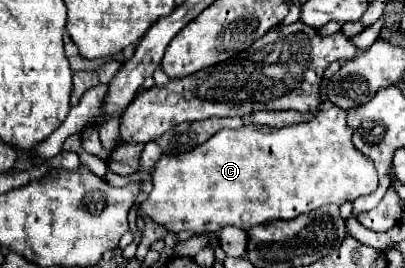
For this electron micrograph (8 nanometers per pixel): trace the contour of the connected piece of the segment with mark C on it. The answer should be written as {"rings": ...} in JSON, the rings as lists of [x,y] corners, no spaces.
{"rings":[[[330,106],[320,110],[310,122],[284,128],[242,126],[240,130],[220,130],[198,148],[180,156],[162,156],[150,170],[154,190],[140,204],[140,212],[170,232],[218,232],[224,226],[250,230],[274,220],[292,220],[304,212],[344,202],[354,202],[362,194],[370,194],[378,186],[372,160],[358,152],[352,144],[352,128],[346,124],[346,110]]]}

